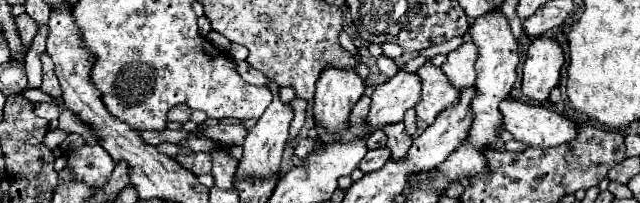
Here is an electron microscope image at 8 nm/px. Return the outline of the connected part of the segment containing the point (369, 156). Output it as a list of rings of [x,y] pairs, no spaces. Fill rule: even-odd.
[[[380,147],[380,149],[374,149],[374,151],[368,151],[364,155],[364,159],[360,161],[358,169],[364,171],[364,173],[372,173],[372,171],[378,171],[380,167],[384,167],[384,163],[390,159],[390,149],[388,147]]]

